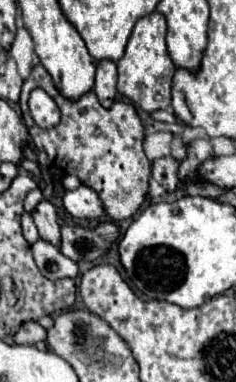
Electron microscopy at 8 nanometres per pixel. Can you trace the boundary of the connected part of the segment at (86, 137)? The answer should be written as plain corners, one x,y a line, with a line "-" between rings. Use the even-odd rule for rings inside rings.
38,64
24,80
20,94
20,108
24,124
28,126
36,148
48,154
56,170
60,170
62,174
78,176
84,186
92,188
100,196
104,210
114,222
126,220
136,214
136,210
144,204
148,196
148,180
152,174
152,164
146,158
146,154
142,156
144,126
134,104
114,100
110,108
104,108
92,90
80,96
78,100
68,100
56,90
52,76
46,72
46,68
-
38,86
44,88
62,110
60,124
50,130
36,126
28,112
28,96

